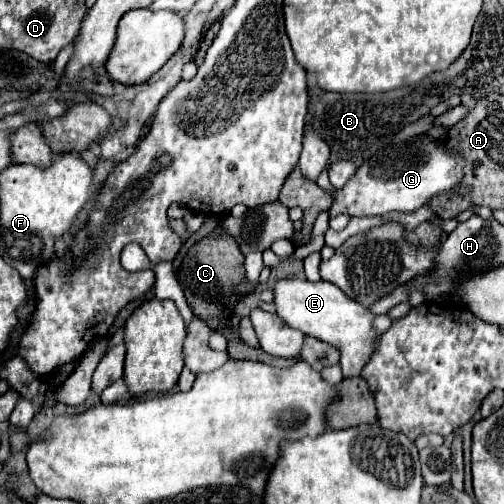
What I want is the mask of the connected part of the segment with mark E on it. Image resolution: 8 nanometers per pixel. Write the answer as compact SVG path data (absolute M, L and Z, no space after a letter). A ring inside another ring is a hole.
M299 277L277 279L273 287L273 303L279 319L283 319L289 327L301 331L303 335L311 335L329 345L335 345L341 351L339 363L343 377L357 377L371 359L371 353L375 353L375 345L379 341L373 331L375 315L371 315L367 307L345 297L343 291L339 291L337 285L331 285L329 281L313 283Z

